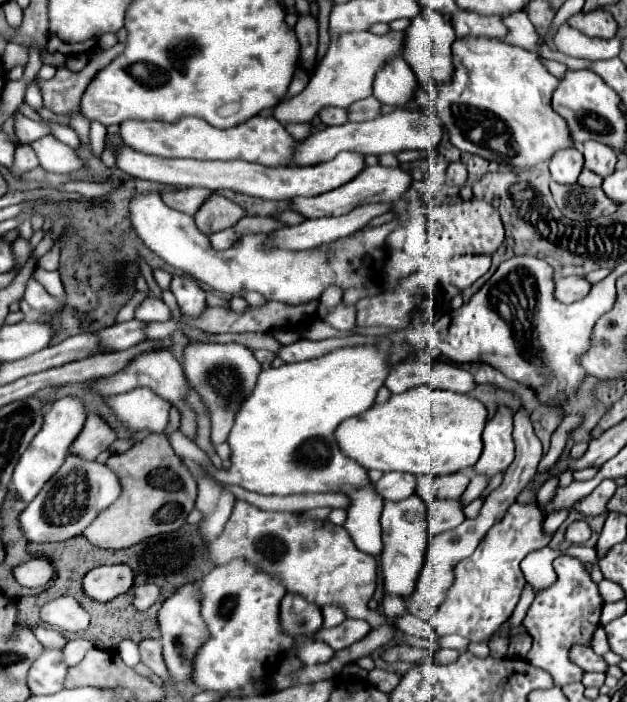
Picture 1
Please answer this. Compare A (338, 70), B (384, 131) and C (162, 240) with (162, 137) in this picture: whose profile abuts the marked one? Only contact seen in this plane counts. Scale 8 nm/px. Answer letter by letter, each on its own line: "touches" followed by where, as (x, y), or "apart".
A: touches (278, 121)
B: touches (294, 153)
C: apart

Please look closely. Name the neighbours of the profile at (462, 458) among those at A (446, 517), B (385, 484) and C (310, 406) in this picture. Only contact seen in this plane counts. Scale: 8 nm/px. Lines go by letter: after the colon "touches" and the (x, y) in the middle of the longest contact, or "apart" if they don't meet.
A: apart
B: touches (401, 472)
C: touches (339, 444)

